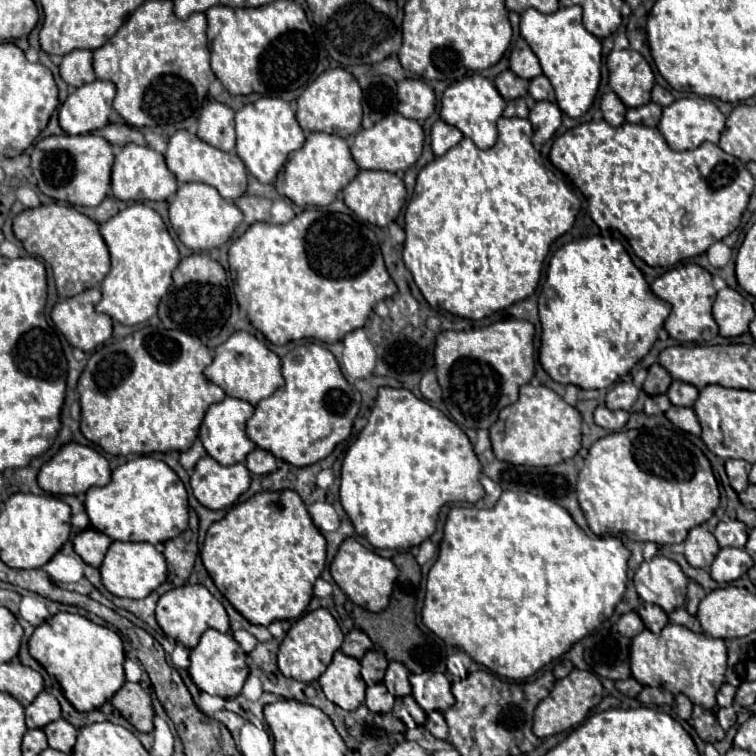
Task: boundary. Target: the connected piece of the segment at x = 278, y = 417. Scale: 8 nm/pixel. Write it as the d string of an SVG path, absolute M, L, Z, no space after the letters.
M316 343L298 345L292 351L288 351L282 357L282 377L284 377L284 385L278 387L270 397L262 399L256 405L254 415L246 423L246 433L248 433L250 441L256 443L256 447L276 455L278 459L282 459L286 463L292 463L298 467L312 465L312 463L328 457L338 443L348 439L354 417L360 409L360 393L356 391L356 387L352 387L344 379L334 355L326 347L316 345Z

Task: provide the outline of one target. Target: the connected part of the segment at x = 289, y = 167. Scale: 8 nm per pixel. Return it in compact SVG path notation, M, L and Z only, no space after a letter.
M310 133L304 147L288 155L288 161L276 179L276 191L300 207L324 207L336 199L338 191L342 191L356 177L356 173L358 167L342 137L328 133Z

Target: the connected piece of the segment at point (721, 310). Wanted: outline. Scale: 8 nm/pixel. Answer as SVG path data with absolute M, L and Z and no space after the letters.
M724 287L718 291L712 305L712 317L718 323L722 337L738 337L748 331L748 325L754 319L754 307L738 291Z

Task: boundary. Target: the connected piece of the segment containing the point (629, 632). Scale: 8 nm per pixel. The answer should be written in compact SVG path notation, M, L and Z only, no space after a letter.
M630 611L630 613L624 613L620 619L618 619L618 631L624 635L624 637L636 637L640 631L644 631L644 623L642 619L638 617L636 611Z

